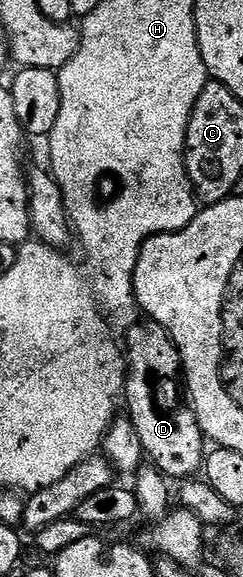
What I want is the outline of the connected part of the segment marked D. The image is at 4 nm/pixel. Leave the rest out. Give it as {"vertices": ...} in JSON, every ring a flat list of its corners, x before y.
{"vertices":[[146,324,133,326,127,333,127,345,125,341,125,360,129,366,125,409,127,405,126,412,150,464,168,479,191,479,205,465,203,430,199,427,194,409,181,392,181,366,175,344,160,325]]}

